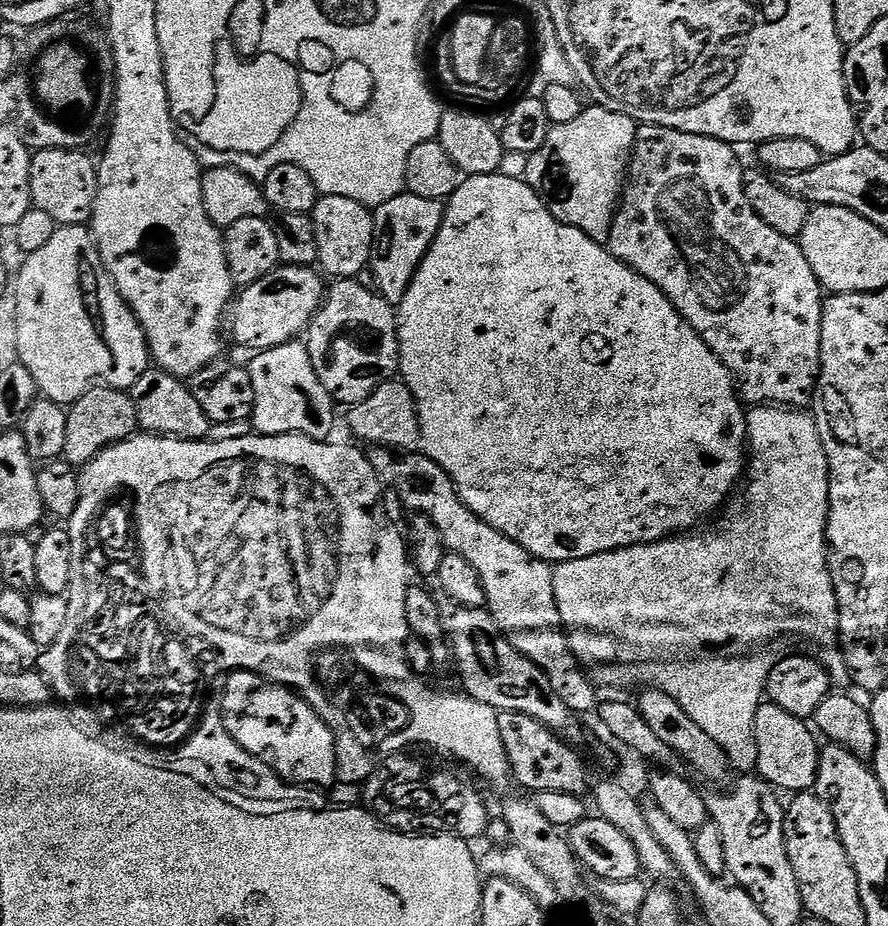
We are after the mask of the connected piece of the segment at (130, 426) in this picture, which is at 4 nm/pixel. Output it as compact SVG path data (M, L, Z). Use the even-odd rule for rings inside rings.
M93 386L85 396L78 398L75 404L67 409L67 413L63 459L77 470L83 469L84 465L98 458L98 454L102 454L110 446L127 440L129 436L137 435L138 432L138 410L134 410L131 395L122 388ZM96 400L104 405L91 412Z

